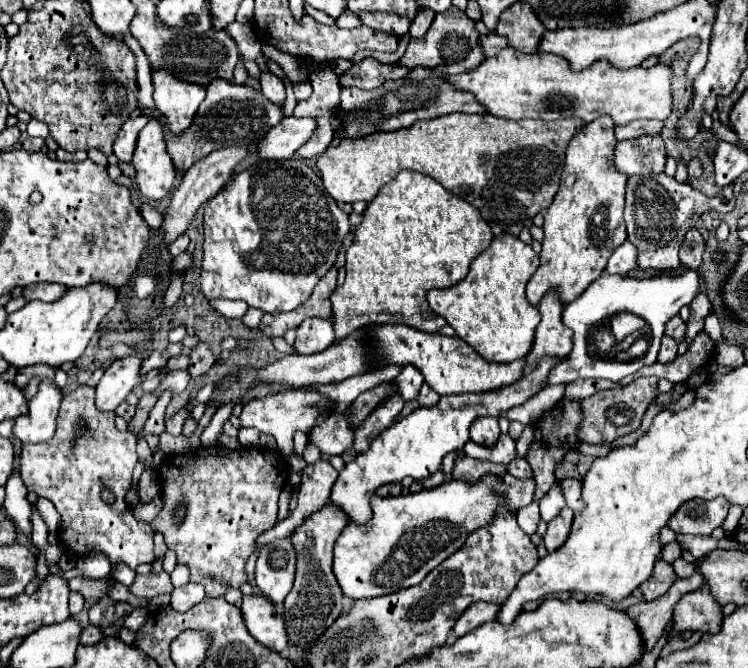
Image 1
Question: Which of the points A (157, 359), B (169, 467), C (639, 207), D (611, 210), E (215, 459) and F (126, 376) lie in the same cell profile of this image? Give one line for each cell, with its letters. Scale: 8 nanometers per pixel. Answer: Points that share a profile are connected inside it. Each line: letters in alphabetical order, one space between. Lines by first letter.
A
B E
C
D
F

